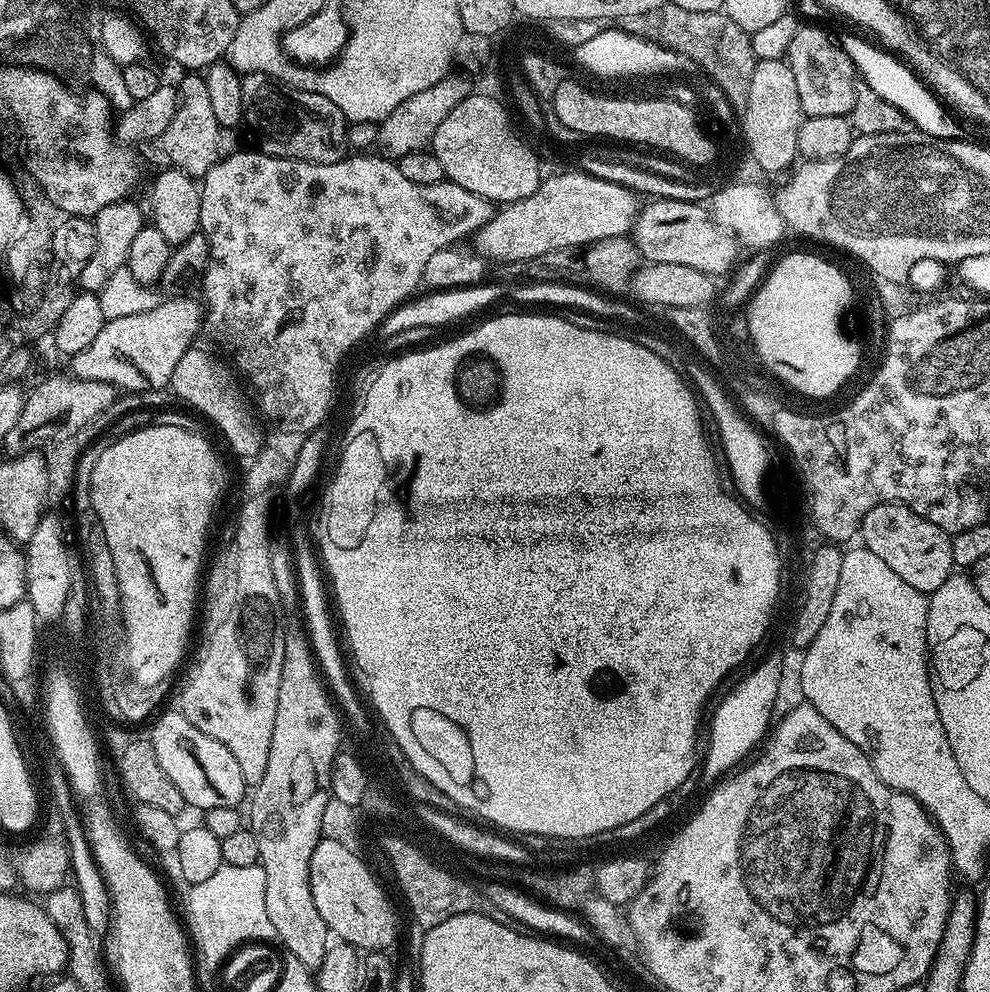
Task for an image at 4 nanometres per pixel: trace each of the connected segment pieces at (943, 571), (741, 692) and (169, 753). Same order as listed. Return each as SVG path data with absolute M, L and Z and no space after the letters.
M879 504L866 514L860 524L858 533L863 547L869 548L902 582L914 586L914 590L931 594L946 582L946 578L953 575L952 536L943 532L934 522L922 518L914 510L904 504Z
M772 654L748 673L719 704L712 718L710 738L706 740L706 757L700 768L703 778L709 784L717 783L725 777L746 758L744 756L757 743L758 746L763 741L762 736L767 735L771 725L770 718L781 684L782 658Z
M173 710L158 716L155 717L156 725L150 733L154 754L158 754L158 763L162 770L166 770L170 782L182 790L185 805L192 807L193 804L199 810L214 806L237 807L243 796L245 799L246 785L234 754L230 754L222 742L210 738L210 734L202 734L202 730L198 730L198 726L194 726L194 722L190 722L183 712Z

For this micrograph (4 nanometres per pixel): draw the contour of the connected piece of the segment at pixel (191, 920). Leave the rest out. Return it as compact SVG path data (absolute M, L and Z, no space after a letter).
M223 863L213 876L191 885L187 891L188 897L184 900L184 912L188 915L186 928L206 967L218 967L239 944L247 940L272 942L277 939L266 916L266 874L260 864L230 866Z

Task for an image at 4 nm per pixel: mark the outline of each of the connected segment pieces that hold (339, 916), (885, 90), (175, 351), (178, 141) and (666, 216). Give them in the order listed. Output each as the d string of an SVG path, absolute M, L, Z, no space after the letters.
M321 838L310 858L310 893L329 933L337 941L352 944L357 950L388 950L396 940L396 916L383 886L360 855L340 842Z
M854 36L844 42L844 52L855 65L857 75L866 81L872 90L877 91L886 102L898 107L911 125L913 122L926 135L940 140L952 140L958 137L961 123L953 115L947 113L940 99L921 80L921 77L897 55L876 45L873 41L870 42L860 36Z
M191 295L161 299L154 310L129 314L126 318L105 320L98 338L78 354L70 357L71 375L83 380L106 382L128 394L145 394L151 388L167 389L172 383L174 366L188 349L196 335L202 332L202 304Z
M188 74L181 84L178 84L179 100L176 105L174 118L170 118L170 126L160 136L159 147L164 147L164 156L167 163L173 168L182 170L193 178L202 178L220 161L220 135L222 129L218 118L214 118L214 110L210 106L210 93L206 90L203 75Z
M652 198L648 204L639 209L636 214L636 222L630 233L631 240L636 243L636 250L649 264L661 264L662 262L674 262L674 266L694 266L694 270L702 270L707 276L720 278L723 272L731 273L737 267L736 248L738 241L731 232L716 223L703 203L690 200L661 200Z

